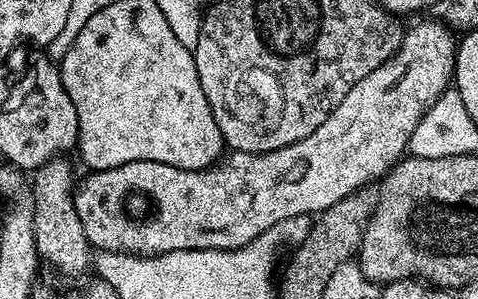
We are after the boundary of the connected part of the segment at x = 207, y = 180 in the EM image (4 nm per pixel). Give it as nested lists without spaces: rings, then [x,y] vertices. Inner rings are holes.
[[[429,21],[418,22],[411,30],[409,27],[403,33],[402,43],[398,51],[384,64],[380,64],[380,68],[368,72],[368,76],[364,76],[364,80],[360,80],[360,84],[352,84],[352,92],[348,92],[348,96],[344,96],[344,100],[340,100],[340,104],[336,104],[336,108],[328,116],[328,120],[324,120],[324,124],[320,124],[320,128],[316,128],[316,132],[304,136],[304,140],[300,140],[296,144],[288,144],[284,148],[264,152],[263,154],[230,152],[206,170],[185,170],[184,168],[176,168],[172,164],[160,164],[156,160],[132,160],[128,164],[120,164],[116,168],[87,173],[87,178],[83,182],[81,179],[77,183],[74,191],[74,207],[76,208],[76,216],[80,216],[84,236],[90,242],[91,247],[95,251],[115,250],[121,254],[140,254],[143,256],[167,254],[177,250],[235,250],[252,240],[256,240],[265,230],[272,228],[280,220],[288,220],[296,216],[317,216],[322,211],[332,208],[332,204],[344,200],[348,195],[369,187],[373,178],[378,180],[389,174],[390,169],[407,153],[412,132],[416,132],[416,124],[420,124],[420,120],[428,112],[428,108],[432,108],[432,104],[436,104],[438,97],[444,91],[451,89],[454,81],[454,57],[458,51],[455,31],[444,22]],[[126,194],[147,194],[154,201],[154,214],[148,215],[143,222],[138,218],[129,218],[126,215]]]

